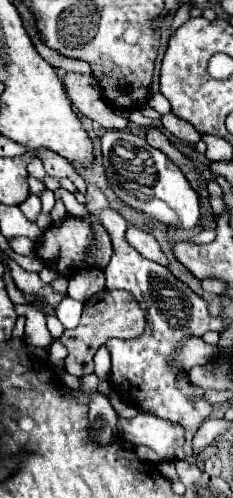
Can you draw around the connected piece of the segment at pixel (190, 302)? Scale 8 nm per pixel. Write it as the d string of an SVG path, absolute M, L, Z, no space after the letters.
M87 185L85 205L89 207L91 215L101 217L103 227L111 235L115 247L115 253L105 267L105 289L123 289L131 293L131 297L147 313L147 327L141 337L127 340L113 338L105 344L111 351L113 361L109 381L139 411L179 423L185 429L187 441L191 441L201 423L211 415L213 407L209 401L205 401L205 391L189 381L189 371L175 365L175 353L187 337L201 337L209 331L207 303L183 281L179 281L167 267L141 257L133 247L129 247L125 241L127 221L121 217L121 213L109 207L109 201L97 187Z

